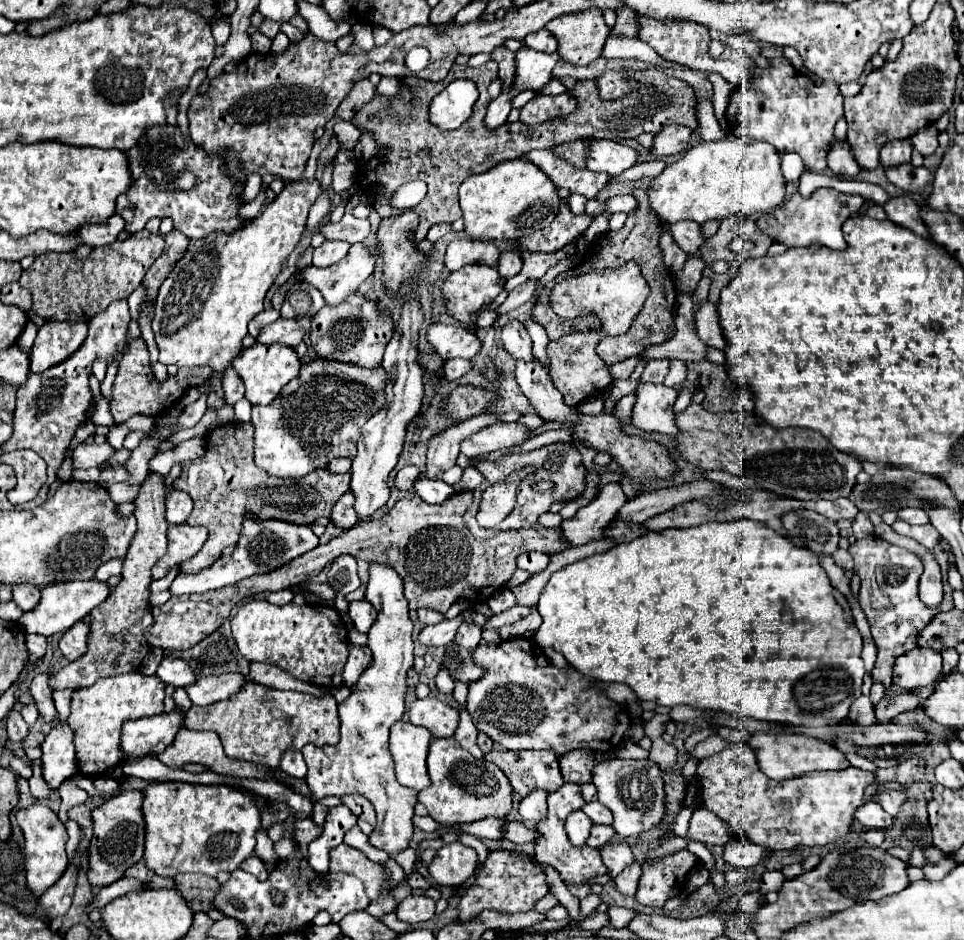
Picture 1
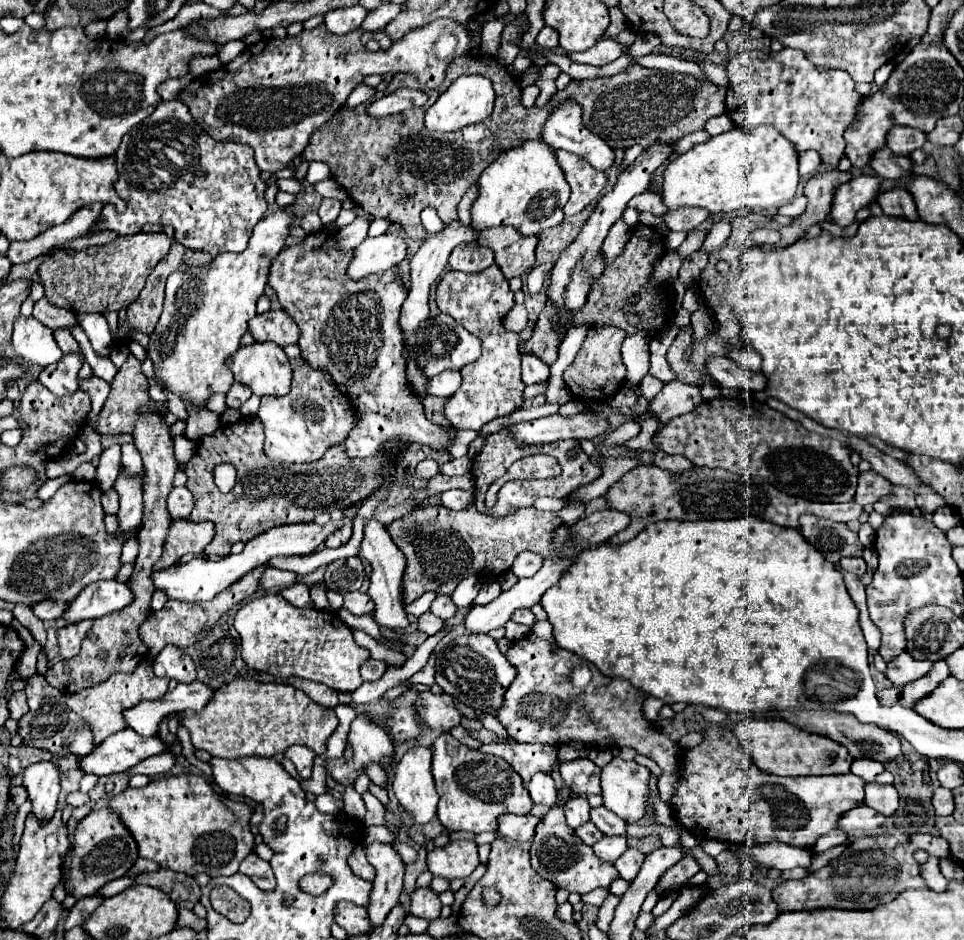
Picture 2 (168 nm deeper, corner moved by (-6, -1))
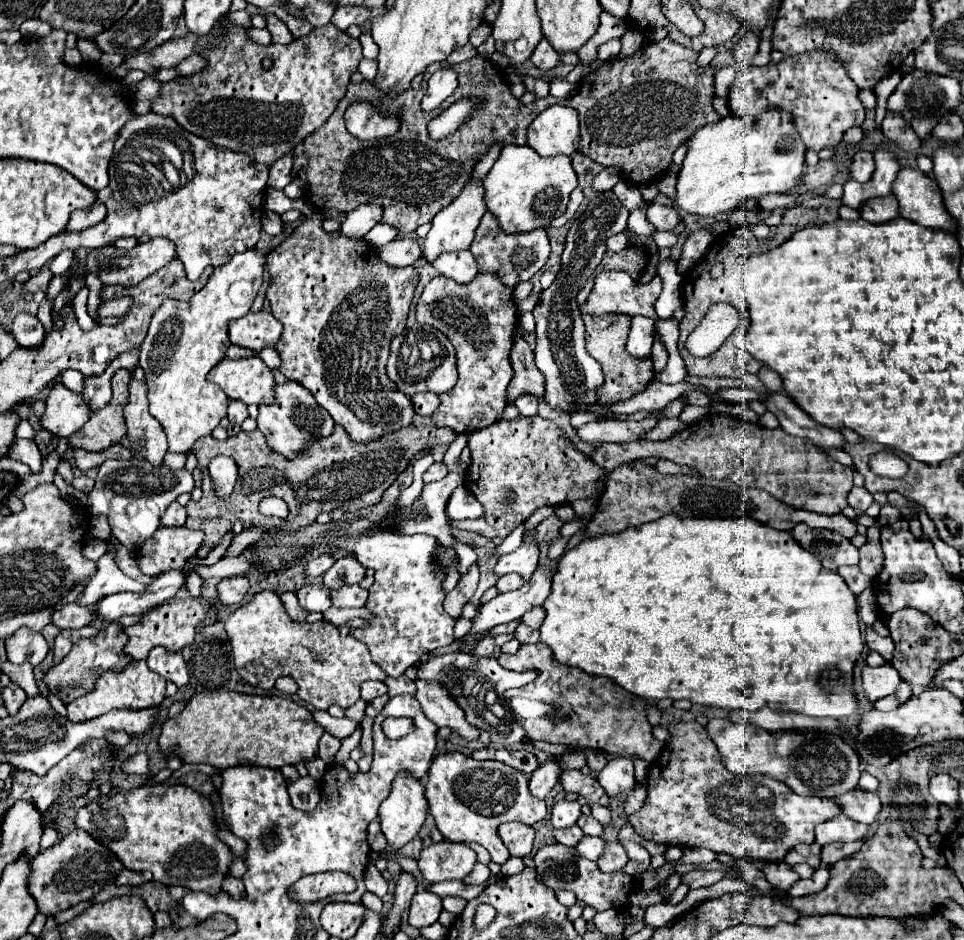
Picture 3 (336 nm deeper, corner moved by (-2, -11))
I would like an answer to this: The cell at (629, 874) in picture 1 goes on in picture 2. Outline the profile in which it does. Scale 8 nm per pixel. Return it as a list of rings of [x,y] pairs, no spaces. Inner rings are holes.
[[[628,848],[628,850],[614,862],[614,866],[616,866],[616,870],[620,872],[620,878],[624,878],[626,882],[632,882],[632,880],[636,878],[636,874],[638,874],[642,862],[644,862],[644,854],[642,854],[640,850],[636,850],[636,848]]]

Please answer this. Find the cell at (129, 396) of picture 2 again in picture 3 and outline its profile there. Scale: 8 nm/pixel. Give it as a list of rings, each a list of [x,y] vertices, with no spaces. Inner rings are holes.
[[[118,370],[112,376],[112,400],[104,408],[90,412],[88,422],[68,438],[68,446],[100,452],[126,436],[122,410],[128,404],[128,382],[130,370]]]

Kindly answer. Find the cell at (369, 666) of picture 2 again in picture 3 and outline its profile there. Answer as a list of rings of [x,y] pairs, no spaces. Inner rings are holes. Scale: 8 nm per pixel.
[[[364,682],[362,686],[360,686],[360,698],[364,700],[364,702],[370,702],[370,700],[374,700],[376,696],[382,696],[382,694],[386,694],[386,684],[384,682]]]

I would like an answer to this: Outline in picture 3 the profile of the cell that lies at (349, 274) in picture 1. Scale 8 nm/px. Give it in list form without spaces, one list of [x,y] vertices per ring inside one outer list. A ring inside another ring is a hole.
[[[398,238],[398,240],[392,240],[390,244],[386,244],[384,248],[380,248],[380,258],[390,264],[390,266],[412,266],[420,256],[422,256],[422,250],[420,250],[420,244],[416,238]]]

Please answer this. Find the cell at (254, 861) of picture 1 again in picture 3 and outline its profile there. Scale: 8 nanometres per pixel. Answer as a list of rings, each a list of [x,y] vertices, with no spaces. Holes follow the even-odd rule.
[[[226,876],[226,878],[224,878],[224,884],[222,884],[222,890],[228,892],[230,896],[234,896],[234,898],[242,898],[242,896],[244,896],[244,884],[242,884],[240,878]]]

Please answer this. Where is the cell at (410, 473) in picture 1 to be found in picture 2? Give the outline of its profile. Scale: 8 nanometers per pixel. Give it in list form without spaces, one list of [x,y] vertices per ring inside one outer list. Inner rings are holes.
[[[428,458],[428,460],[424,460],[424,462],[420,462],[418,466],[416,466],[416,476],[418,478],[426,478],[426,480],[430,480],[432,476],[436,476],[440,472],[440,468],[438,468],[438,464],[436,464],[436,460],[432,460],[432,458]]]

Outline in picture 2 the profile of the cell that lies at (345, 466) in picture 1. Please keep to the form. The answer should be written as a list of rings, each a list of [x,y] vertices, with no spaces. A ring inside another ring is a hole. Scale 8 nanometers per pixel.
[[[322,228],[304,242],[284,248],[272,260],[268,280],[282,308],[300,328],[298,346],[302,348],[302,358],[312,368],[326,368],[360,412],[358,426],[344,442],[346,454],[350,458],[374,456],[382,442],[392,438],[420,442],[438,454],[446,454],[456,428],[426,420],[420,400],[404,378],[406,362],[402,358],[398,314],[408,292],[400,282],[398,270],[390,268],[384,274],[352,282],[346,278],[350,258],[352,252],[336,248],[336,232]]]

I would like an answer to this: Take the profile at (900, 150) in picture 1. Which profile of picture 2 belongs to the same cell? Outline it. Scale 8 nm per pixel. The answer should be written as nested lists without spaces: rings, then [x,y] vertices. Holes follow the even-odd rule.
[[[894,126],[888,132],[888,138],[886,140],[888,140],[888,148],[894,154],[908,156],[916,148],[922,148],[922,144],[926,142],[926,134],[920,132],[920,130],[912,130],[908,126]]]

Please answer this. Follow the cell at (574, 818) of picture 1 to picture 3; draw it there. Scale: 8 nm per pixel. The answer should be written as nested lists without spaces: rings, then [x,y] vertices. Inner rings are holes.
[[[558,800],[552,808],[552,826],[554,828],[568,828],[572,824],[576,824],[576,820],[580,818],[580,804],[576,800]]]

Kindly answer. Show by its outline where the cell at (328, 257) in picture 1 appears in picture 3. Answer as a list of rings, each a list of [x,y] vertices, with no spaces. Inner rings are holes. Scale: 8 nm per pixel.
[[[360,204],[346,214],[344,228],[340,230],[350,238],[364,238],[382,220],[382,212],[384,210],[378,204]]]

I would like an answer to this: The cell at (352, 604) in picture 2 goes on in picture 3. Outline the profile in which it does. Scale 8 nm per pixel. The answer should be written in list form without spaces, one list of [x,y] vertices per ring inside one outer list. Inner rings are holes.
[[[352,584],[352,586],[342,586],[338,590],[332,590],[330,598],[332,598],[332,606],[338,608],[362,608],[366,604],[368,592],[358,584]]]

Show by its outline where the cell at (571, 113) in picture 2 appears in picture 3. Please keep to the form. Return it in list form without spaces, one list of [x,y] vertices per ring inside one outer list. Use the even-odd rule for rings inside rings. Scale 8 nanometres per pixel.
[[[550,106],[528,128],[528,146],[540,156],[578,152],[578,114],[568,106]]]

